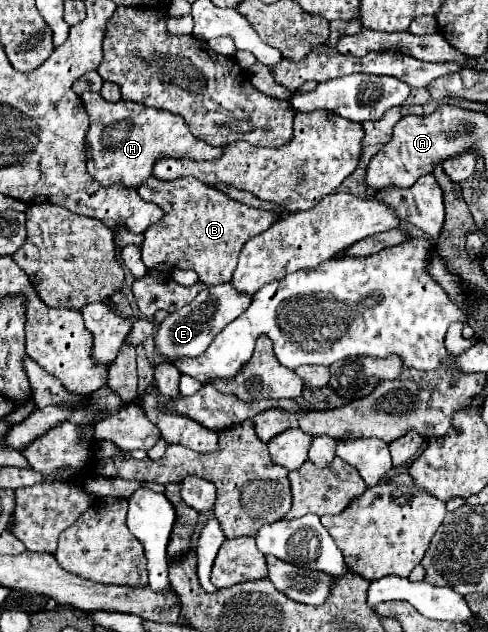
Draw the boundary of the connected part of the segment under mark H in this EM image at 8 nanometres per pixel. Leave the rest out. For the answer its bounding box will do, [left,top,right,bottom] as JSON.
[81,92,221,188]

